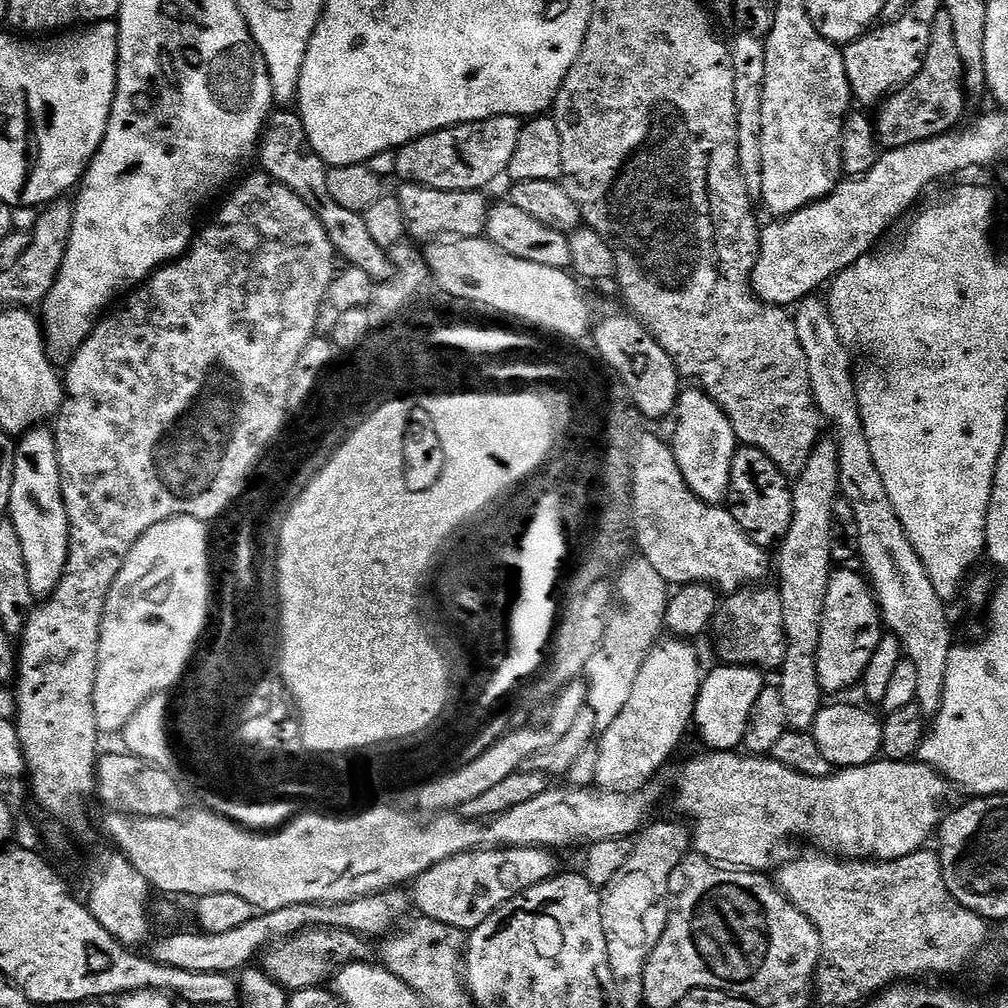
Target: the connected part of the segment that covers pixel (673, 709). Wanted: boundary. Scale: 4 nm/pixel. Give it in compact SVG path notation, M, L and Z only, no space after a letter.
M664 638L661 639L659 642L653 644L650 651L648 651L647 658L645 658L645 660L642 662L642 670L638 670L638 678L634 678L634 690L630 690L630 698L629 700L627 700L626 706L622 706L622 714L618 714L618 718L614 718L614 722L610 722L610 726L608 728L603 729L603 731L599 733L598 743L600 746L600 754L598 756L598 774L596 775L596 784L599 785L601 789L611 790L613 792L635 792L637 788L644 787L645 784L649 783L649 781L653 779L652 775L654 775L655 772L658 771L659 768L662 767L663 764L666 763L667 760L675 754L676 747L678 747L679 744L683 742L684 735L687 734L688 728L690 732L690 725L693 723L694 717L696 715L696 699L698 698L698 694L700 693L700 681L702 679L702 671L700 672L700 660L698 657L696 657L696 652L694 649L692 649L692 647L693 645L686 640L681 640L679 638Z

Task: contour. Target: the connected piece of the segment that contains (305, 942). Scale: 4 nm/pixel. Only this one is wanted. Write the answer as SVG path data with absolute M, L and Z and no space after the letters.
M310 926L298 934L287 936L285 940L275 941L263 953L262 967L289 993L301 992L307 988L327 985L347 964L359 964L367 961L371 957L368 955L371 952L373 955L374 952L374 948L368 944L371 943L365 937L350 930Z

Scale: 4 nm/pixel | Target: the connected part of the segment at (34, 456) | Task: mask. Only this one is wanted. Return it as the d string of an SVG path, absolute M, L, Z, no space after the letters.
M37 426L19 437L15 445L16 461L14 462L14 523L18 530L18 539L22 542L22 555L26 557L26 574L30 578L30 590L33 597L48 598L58 586L66 570L68 557L68 515L62 498L62 478L58 466L56 438L47 427Z

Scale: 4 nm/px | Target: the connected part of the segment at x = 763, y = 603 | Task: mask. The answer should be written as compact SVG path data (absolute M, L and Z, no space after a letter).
M749 586L731 593L716 612L710 632L716 635L716 652L724 664L761 670L776 670L783 664L788 644L784 640L782 598L775 587L764 587L768 586Z

